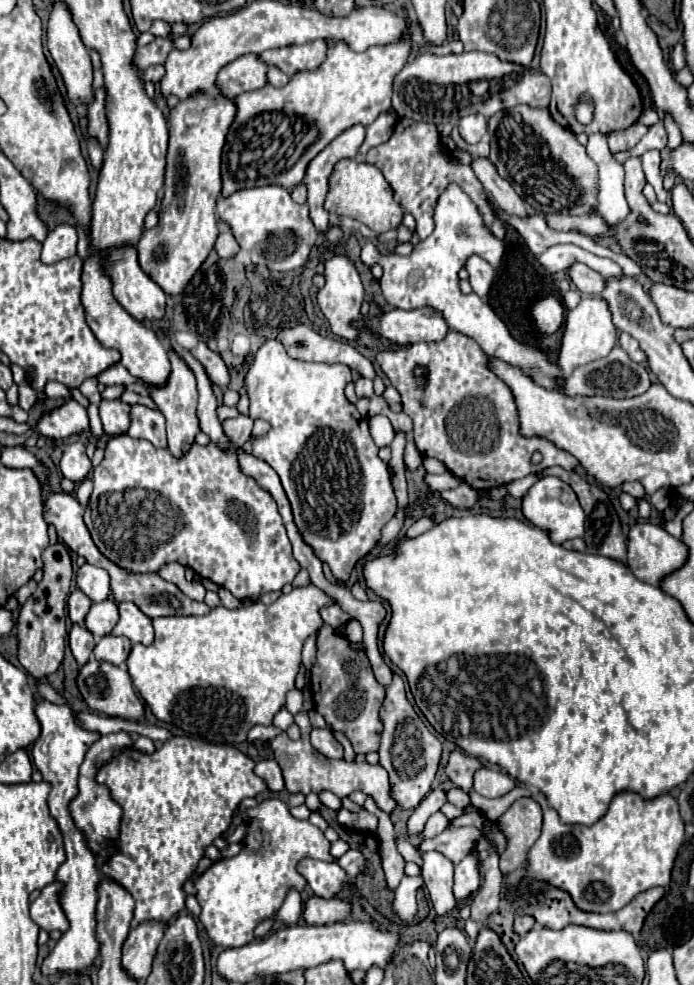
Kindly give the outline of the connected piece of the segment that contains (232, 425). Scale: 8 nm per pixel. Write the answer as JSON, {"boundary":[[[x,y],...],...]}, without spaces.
{"boundary":[[[238,416],[238,418],[230,418],[230,420],[224,420],[224,428],[226,428],[226,434],[234,440],[236,446],[242,446],[250,436],[252,436],[252,418],[250,416]]]}

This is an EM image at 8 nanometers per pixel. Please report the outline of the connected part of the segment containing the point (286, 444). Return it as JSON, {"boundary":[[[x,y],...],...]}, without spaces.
{"boundary":[[[266,340],[260,346],[244,380],[250,398],[250,416],[254,420],[262,418],[272,426],[266,436],[252,438],[252,454],[266,460],[278,472],[292,504],[294,522],[306,544],[310,544],[314,552],[318,552],[318,558],[332,568],[332,574],[344,582],[356,562],[376,546],[380,530],[396,514],[390,468],[378,458],[378,446],[368,432],[368,422],[344,396],[344,388],[350,380],[350,368],[344,364],[308,364],[292,360],[278,340]]]}

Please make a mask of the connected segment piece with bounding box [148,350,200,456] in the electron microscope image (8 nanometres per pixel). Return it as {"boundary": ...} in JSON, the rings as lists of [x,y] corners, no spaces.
{"boundary":[[[168,350],[168,356],[170,356],[170,364],[172,364],[172,372],[170,372],[168,384],[166,384],[164,388],[148,386],[148,390],[150,390],[150,394],[152,394],[152,400],[156,402],[156,406],[160,408],[160,412],[162,412],[164,418],[166,418],[168,450],[170,450],[174,456],[184,456],[184,454],[190,450],[190,446],[194,444],[196,434],[200,432],[200,422],[198,422],[198,416],[196,416],[198,390],[196,390],[194,374],[190,372],[190,368],[186,368],[186,364],[182,364],[182,358],[180,358],[174,350]]]}

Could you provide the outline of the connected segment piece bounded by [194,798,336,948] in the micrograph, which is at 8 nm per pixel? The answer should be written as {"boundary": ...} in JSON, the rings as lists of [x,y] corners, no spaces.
{"boundary":[[[268,798],[264,802],[260,802],[256,808],[246,810],[248,820],[244,820],[244,838],[240,840],[242,848],[236,856],[228,858],[228,860],[218,860],[214,862],[202,876],[196,878],[196,900],[202,906],[200,912],[200,922],[204,924],[210,940],[222,948],[236,948],[236,946],[244,946],[252,942],[252,932],[254,926],[266,918],[272,918],[272,914],[276,914],[286,898],[286,894],[290,890],[298,890],[302,892],[306,888],[306,880],[298,874],[296,866],[300,860],[304,858],[316,858],[316,860],[324,860],[324,862],[336,862],[336,858],[332,858],[330,854],[330,842],[326,840],[326,836],[322,834],[322,830],[314,824],[310,824],[308,820],[298,820],[290,814],[288,804],[276,798]]]}

